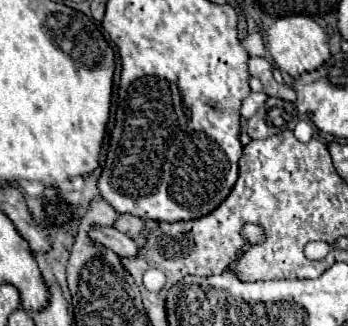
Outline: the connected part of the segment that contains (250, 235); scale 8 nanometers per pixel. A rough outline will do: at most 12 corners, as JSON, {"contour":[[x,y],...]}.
{"contour":[[244,224],[242,238],[246,246],[260,244],[266,230],[258,224]]}

